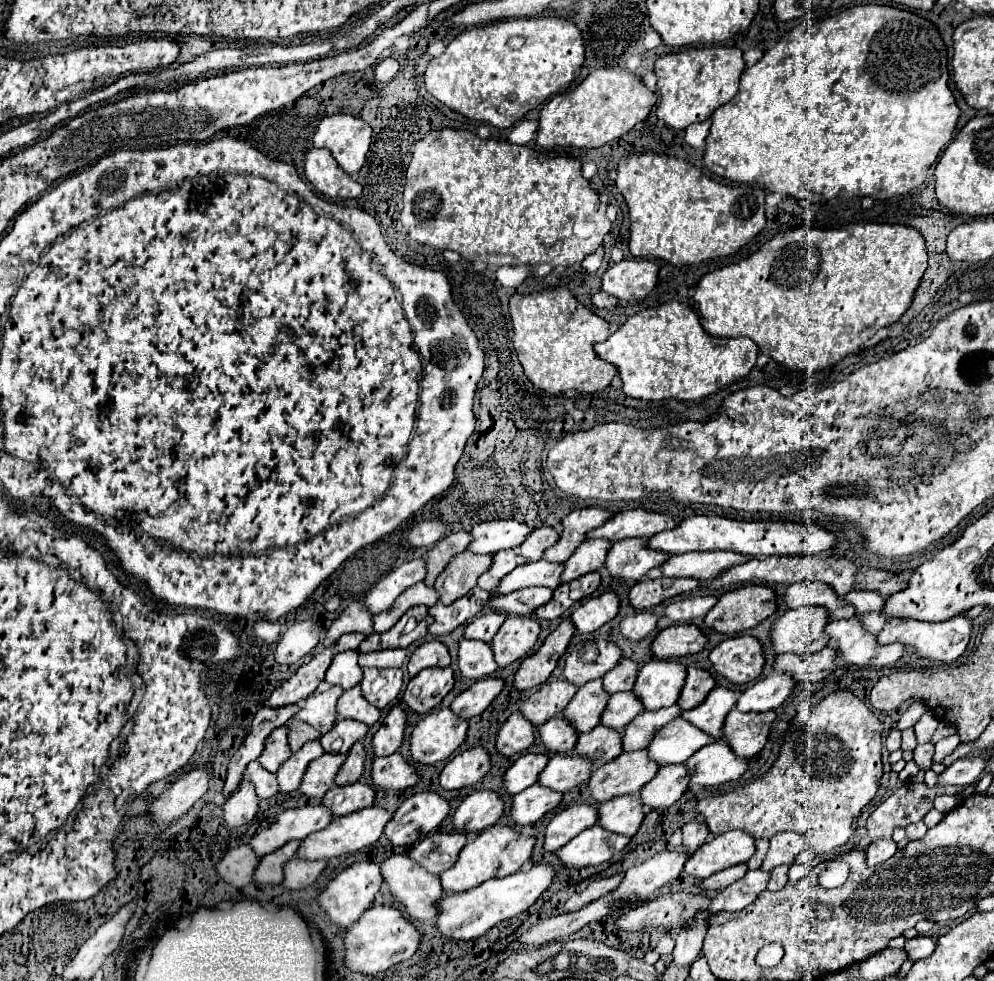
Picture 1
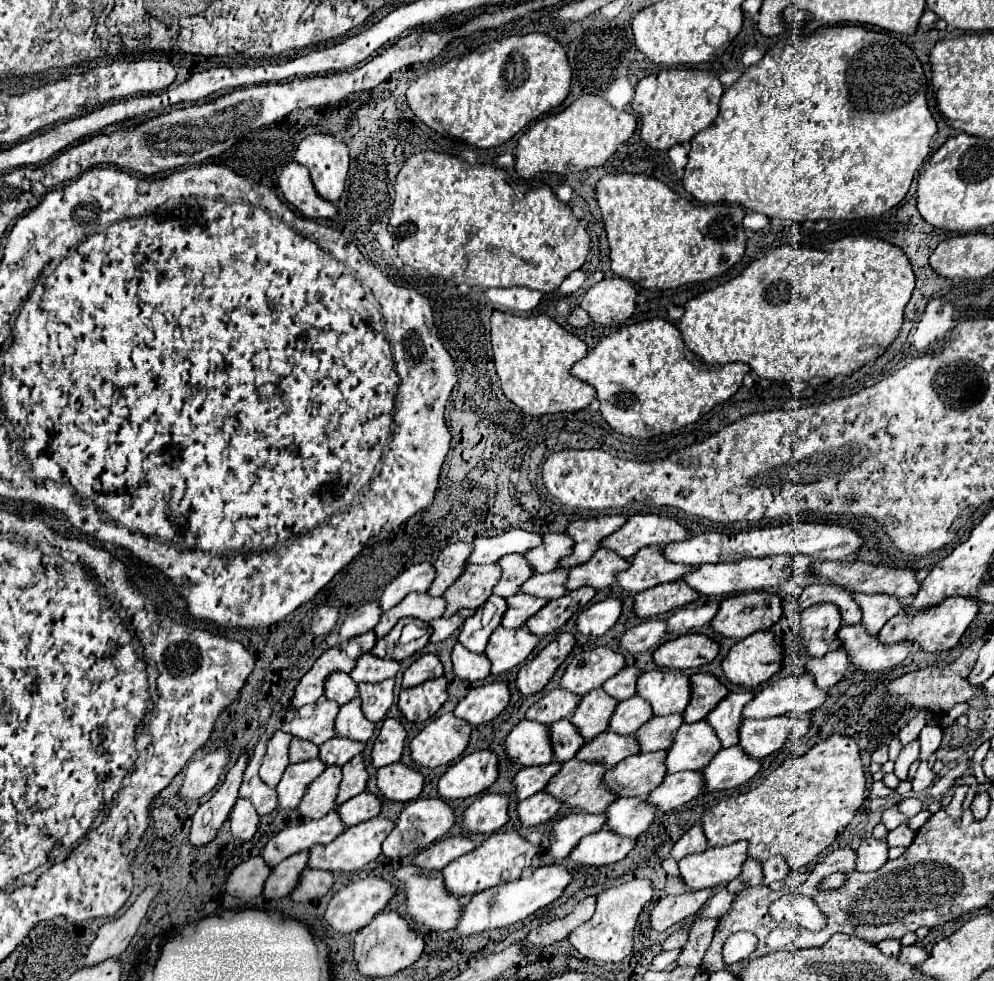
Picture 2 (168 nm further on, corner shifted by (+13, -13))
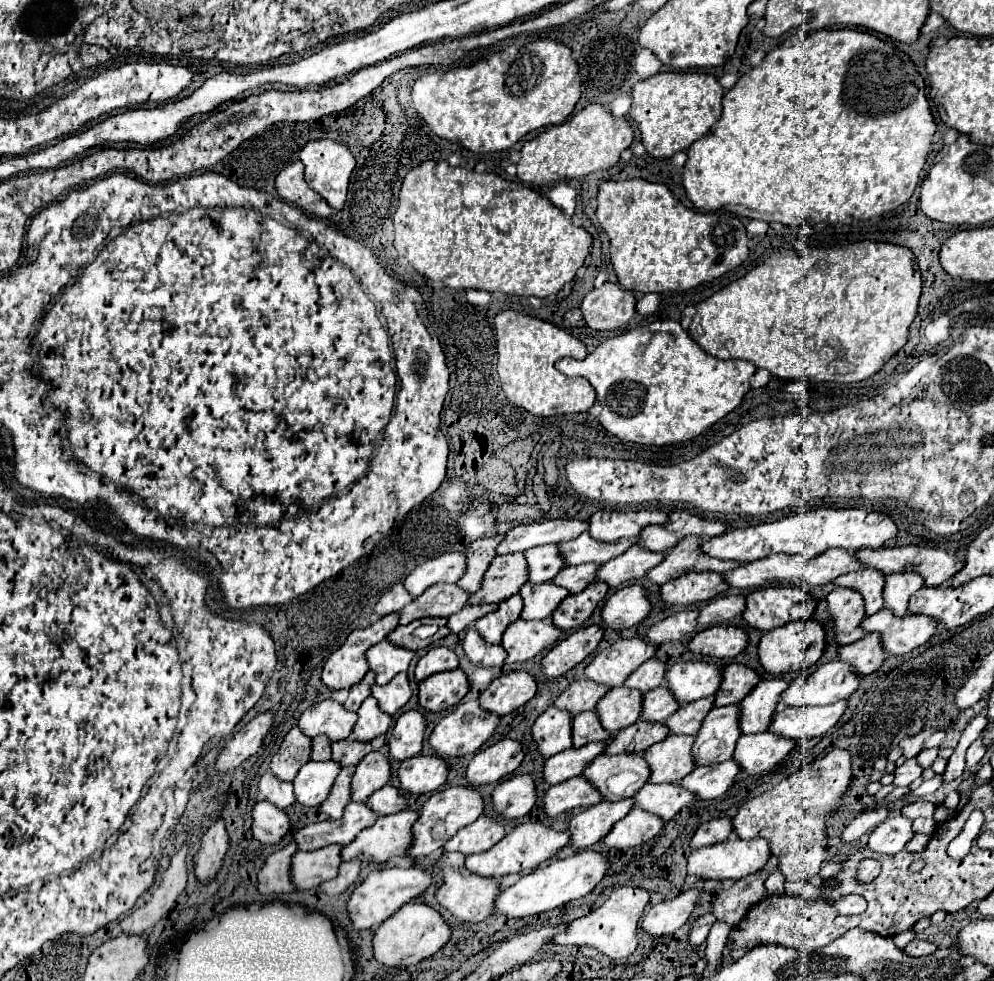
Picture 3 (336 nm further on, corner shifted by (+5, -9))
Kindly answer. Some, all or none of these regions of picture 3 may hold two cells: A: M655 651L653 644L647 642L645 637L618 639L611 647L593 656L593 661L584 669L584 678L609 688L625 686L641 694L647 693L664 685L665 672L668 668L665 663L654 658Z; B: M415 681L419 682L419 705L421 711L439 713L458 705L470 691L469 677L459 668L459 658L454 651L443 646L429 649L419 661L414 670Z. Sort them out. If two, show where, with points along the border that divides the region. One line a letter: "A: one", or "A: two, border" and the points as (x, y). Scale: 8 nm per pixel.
A: two, border (653, 658), (645, 660), (623, 682), (624, 685)
B: two, border (458, 668), (436, 672), (419, 682)

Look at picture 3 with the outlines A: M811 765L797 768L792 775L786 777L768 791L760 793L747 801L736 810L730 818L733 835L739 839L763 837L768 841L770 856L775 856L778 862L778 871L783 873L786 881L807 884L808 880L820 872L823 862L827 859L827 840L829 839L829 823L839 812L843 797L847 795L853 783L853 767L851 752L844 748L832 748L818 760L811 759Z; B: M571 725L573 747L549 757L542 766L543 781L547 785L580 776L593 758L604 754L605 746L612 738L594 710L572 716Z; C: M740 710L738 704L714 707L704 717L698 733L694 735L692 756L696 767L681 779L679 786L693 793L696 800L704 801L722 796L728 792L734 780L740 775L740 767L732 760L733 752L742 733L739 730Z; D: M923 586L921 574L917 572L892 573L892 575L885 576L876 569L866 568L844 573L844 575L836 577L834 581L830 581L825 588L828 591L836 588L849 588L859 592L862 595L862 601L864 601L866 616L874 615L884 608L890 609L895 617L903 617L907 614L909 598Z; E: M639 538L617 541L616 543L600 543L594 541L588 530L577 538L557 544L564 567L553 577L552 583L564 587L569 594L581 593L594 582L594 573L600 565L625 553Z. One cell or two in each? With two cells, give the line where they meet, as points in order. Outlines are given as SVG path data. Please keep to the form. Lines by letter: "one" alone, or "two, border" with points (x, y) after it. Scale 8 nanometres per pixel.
A: one
B: two, border (606, 742), (588, 742), (581, 746), (573, 747)
C: two, border (731, 760), (713, 763), (696, 766)
D: two, border (886, 576), (881, 589), (884, 607)
E: two, border (599, 565), (584, 562), (564, 566)

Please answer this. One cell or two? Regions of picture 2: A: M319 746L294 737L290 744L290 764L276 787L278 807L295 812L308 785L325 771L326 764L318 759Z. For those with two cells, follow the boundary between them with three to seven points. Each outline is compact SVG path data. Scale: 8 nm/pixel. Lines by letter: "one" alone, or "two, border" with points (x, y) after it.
A: two, border (317, 758), (310, 758), (290, 764)

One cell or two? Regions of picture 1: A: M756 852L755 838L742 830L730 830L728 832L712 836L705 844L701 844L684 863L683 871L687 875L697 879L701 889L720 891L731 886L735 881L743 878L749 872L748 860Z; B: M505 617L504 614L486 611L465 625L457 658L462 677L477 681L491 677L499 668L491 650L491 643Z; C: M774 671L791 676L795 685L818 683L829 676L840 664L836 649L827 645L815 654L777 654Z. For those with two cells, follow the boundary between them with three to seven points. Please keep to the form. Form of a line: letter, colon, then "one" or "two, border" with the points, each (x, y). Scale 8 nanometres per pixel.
A: two, border (746, 863), (740, 862), (729, 865), (712, 875), (697, 880)
B: two, border (464, 638), (479, 639), (490, 645)
C: one

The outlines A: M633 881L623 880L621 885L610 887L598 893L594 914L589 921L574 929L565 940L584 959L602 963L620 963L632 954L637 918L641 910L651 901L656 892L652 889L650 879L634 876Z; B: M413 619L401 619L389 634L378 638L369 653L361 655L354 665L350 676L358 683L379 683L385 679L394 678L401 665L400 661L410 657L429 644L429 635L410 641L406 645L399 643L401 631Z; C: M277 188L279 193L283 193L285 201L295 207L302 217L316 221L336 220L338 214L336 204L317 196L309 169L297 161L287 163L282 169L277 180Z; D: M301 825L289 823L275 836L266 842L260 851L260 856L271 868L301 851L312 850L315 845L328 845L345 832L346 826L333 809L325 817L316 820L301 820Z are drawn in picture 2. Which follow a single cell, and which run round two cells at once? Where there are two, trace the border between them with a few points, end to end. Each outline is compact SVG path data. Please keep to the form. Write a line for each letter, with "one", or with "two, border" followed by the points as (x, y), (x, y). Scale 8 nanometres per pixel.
A: one
B: two, border (369, 652), (380, 658), (389, 658), (398, 662)
C: one
D: one

